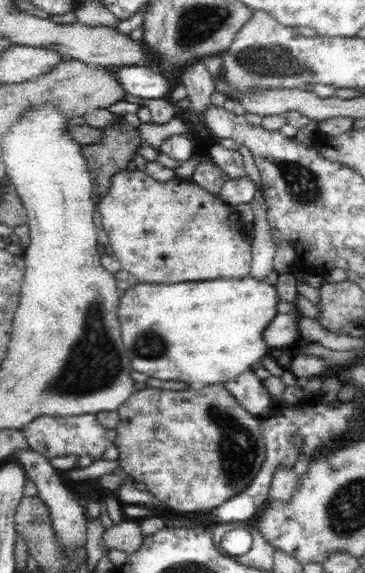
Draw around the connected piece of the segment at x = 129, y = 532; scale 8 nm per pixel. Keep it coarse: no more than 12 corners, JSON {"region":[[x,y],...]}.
{"region":[[126,518],[105,529],[107,550],[128,555],[141,544],[137,523]]}

